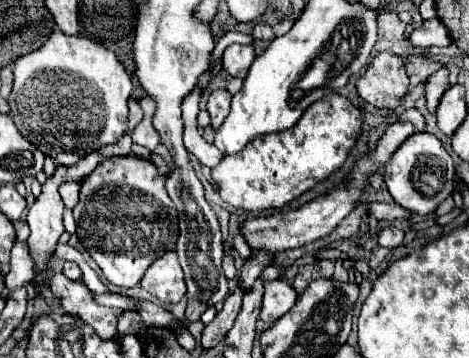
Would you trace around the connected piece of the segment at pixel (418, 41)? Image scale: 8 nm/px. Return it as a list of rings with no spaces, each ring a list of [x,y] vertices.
[[[440,19],[424,21],[424,27],[414,29],[408,41],[416,47],[434,47],[434,45],[446,47],[452,43],[452,39],[448,37],[448,29],[444,29],[444,25],[440,25]]]

